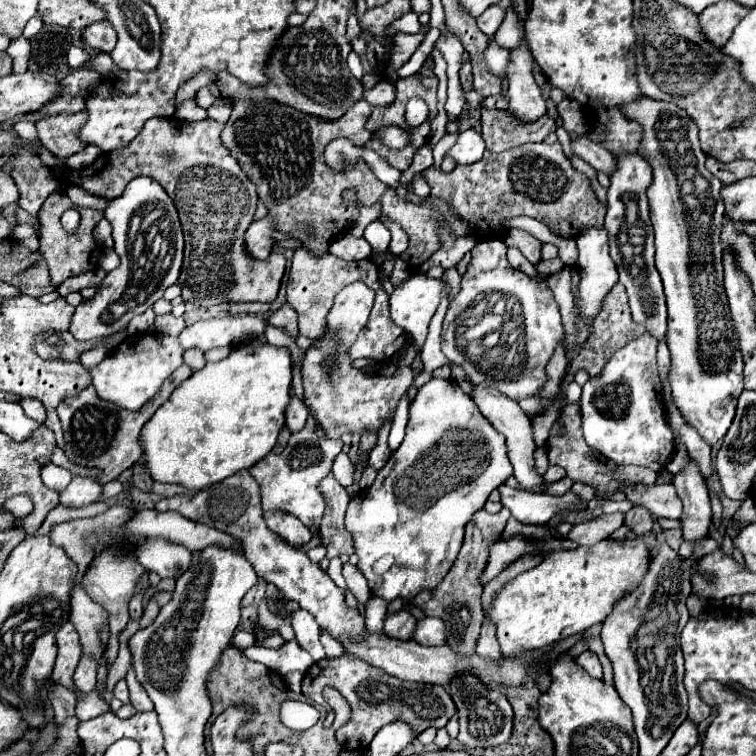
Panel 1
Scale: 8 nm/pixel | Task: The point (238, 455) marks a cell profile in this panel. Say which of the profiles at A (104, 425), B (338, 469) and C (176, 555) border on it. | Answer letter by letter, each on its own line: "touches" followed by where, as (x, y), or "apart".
A: touches (156, 410)
B: apart
C: apart

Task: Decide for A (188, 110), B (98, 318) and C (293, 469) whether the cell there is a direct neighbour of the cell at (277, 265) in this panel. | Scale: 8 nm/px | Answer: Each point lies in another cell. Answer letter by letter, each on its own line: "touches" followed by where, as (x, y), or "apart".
A: touches (189, 121)
B: touches (174, 206)
C: apart

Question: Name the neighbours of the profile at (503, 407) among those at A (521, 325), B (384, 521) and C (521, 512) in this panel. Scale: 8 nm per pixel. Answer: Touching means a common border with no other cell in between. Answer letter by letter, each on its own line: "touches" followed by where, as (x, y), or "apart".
A: touches (497, 390)
B: touches (496, 430)
C: touches (556, 495)

